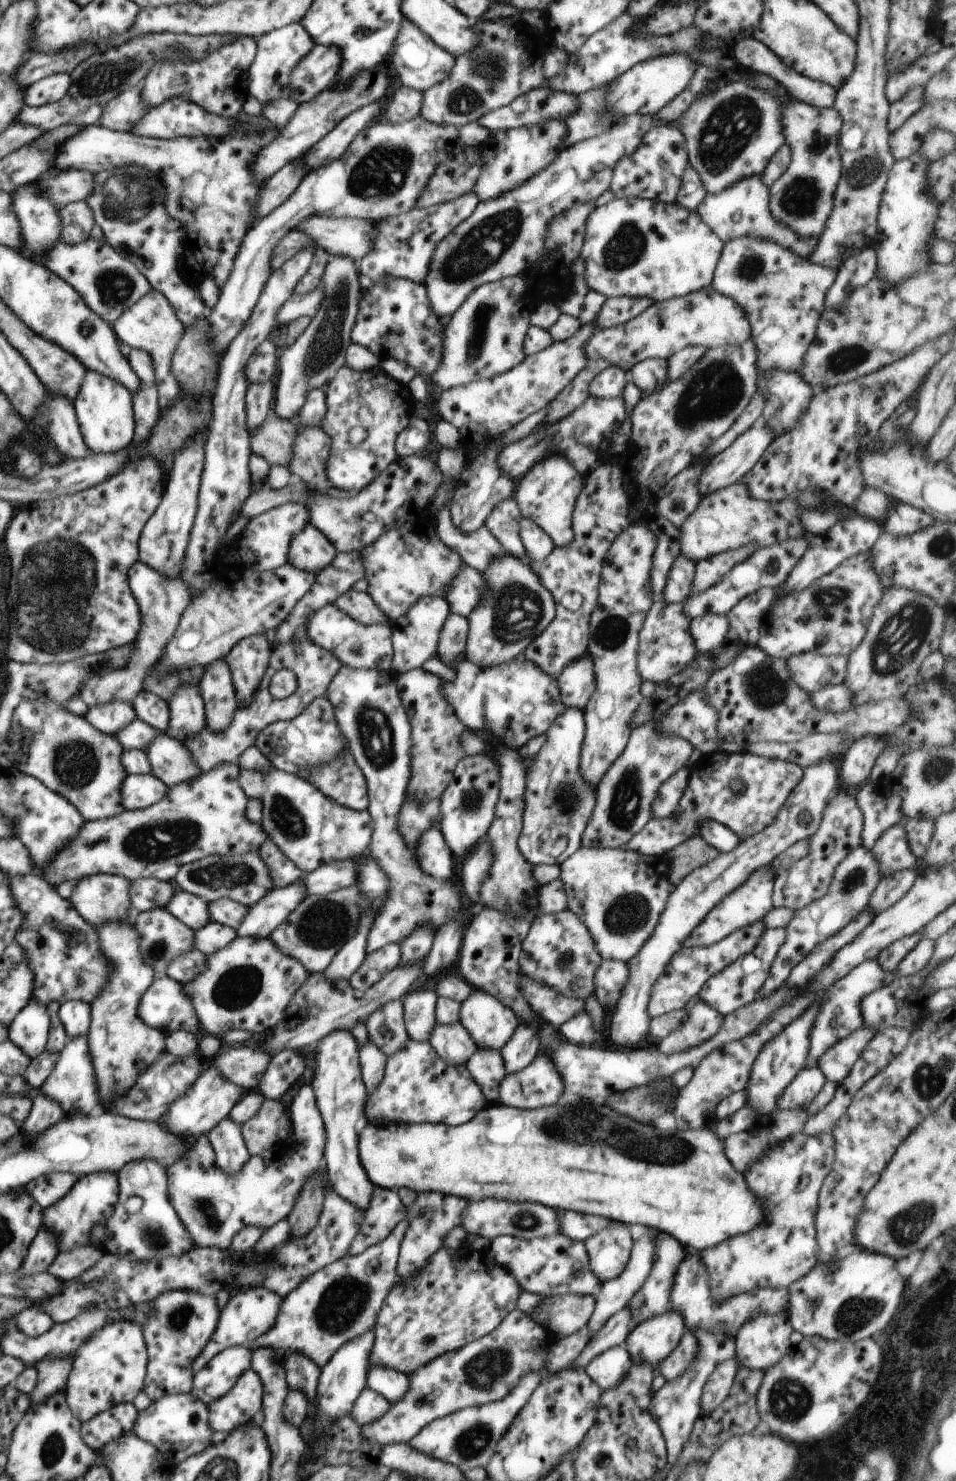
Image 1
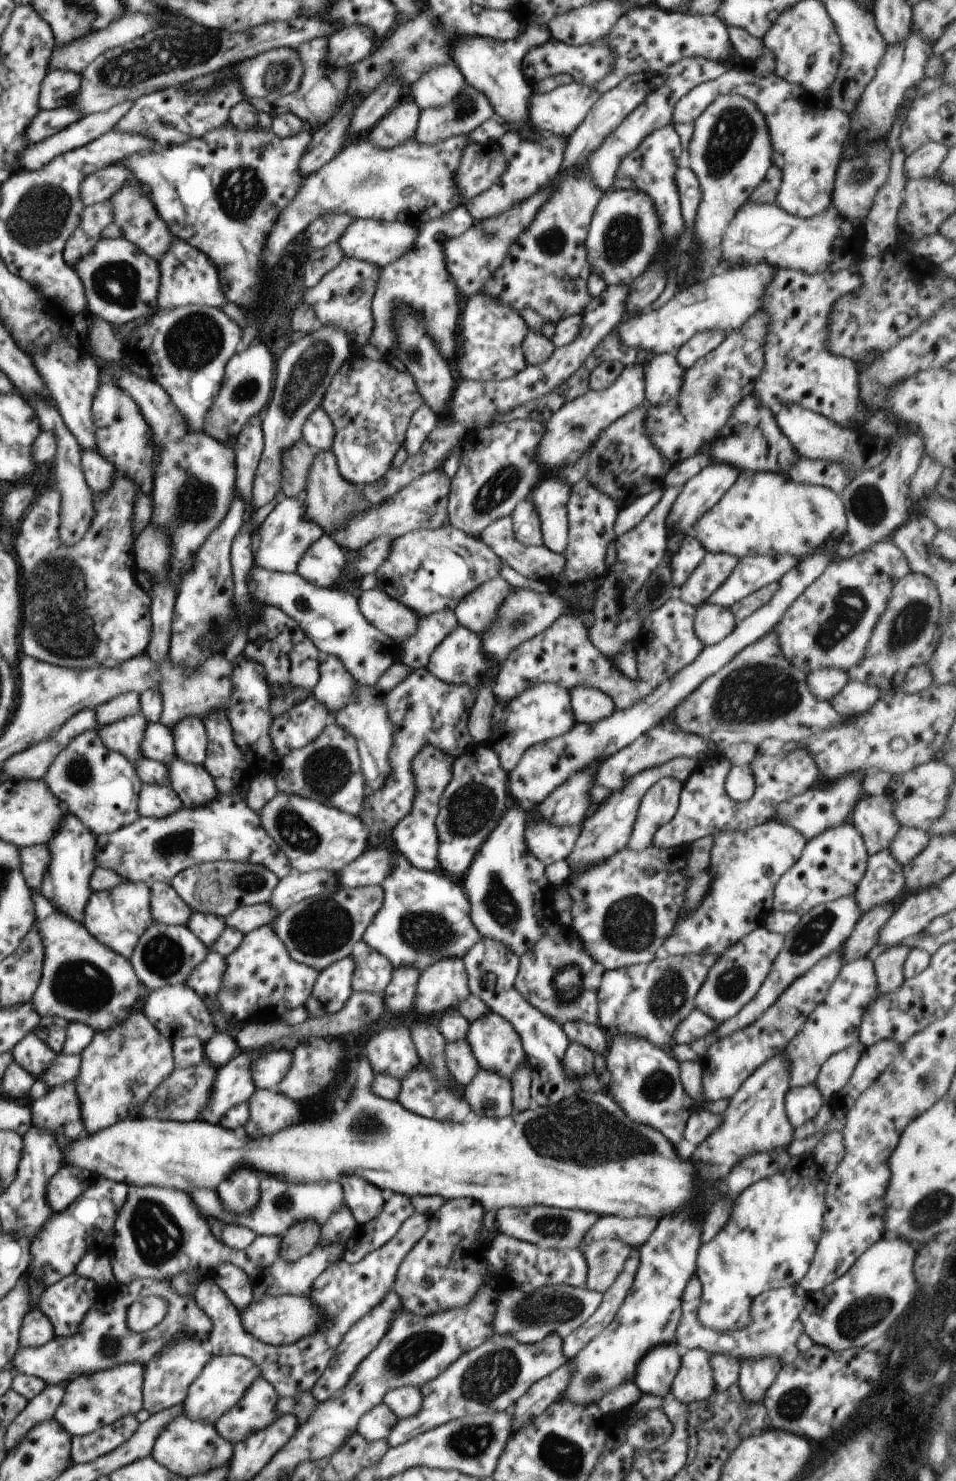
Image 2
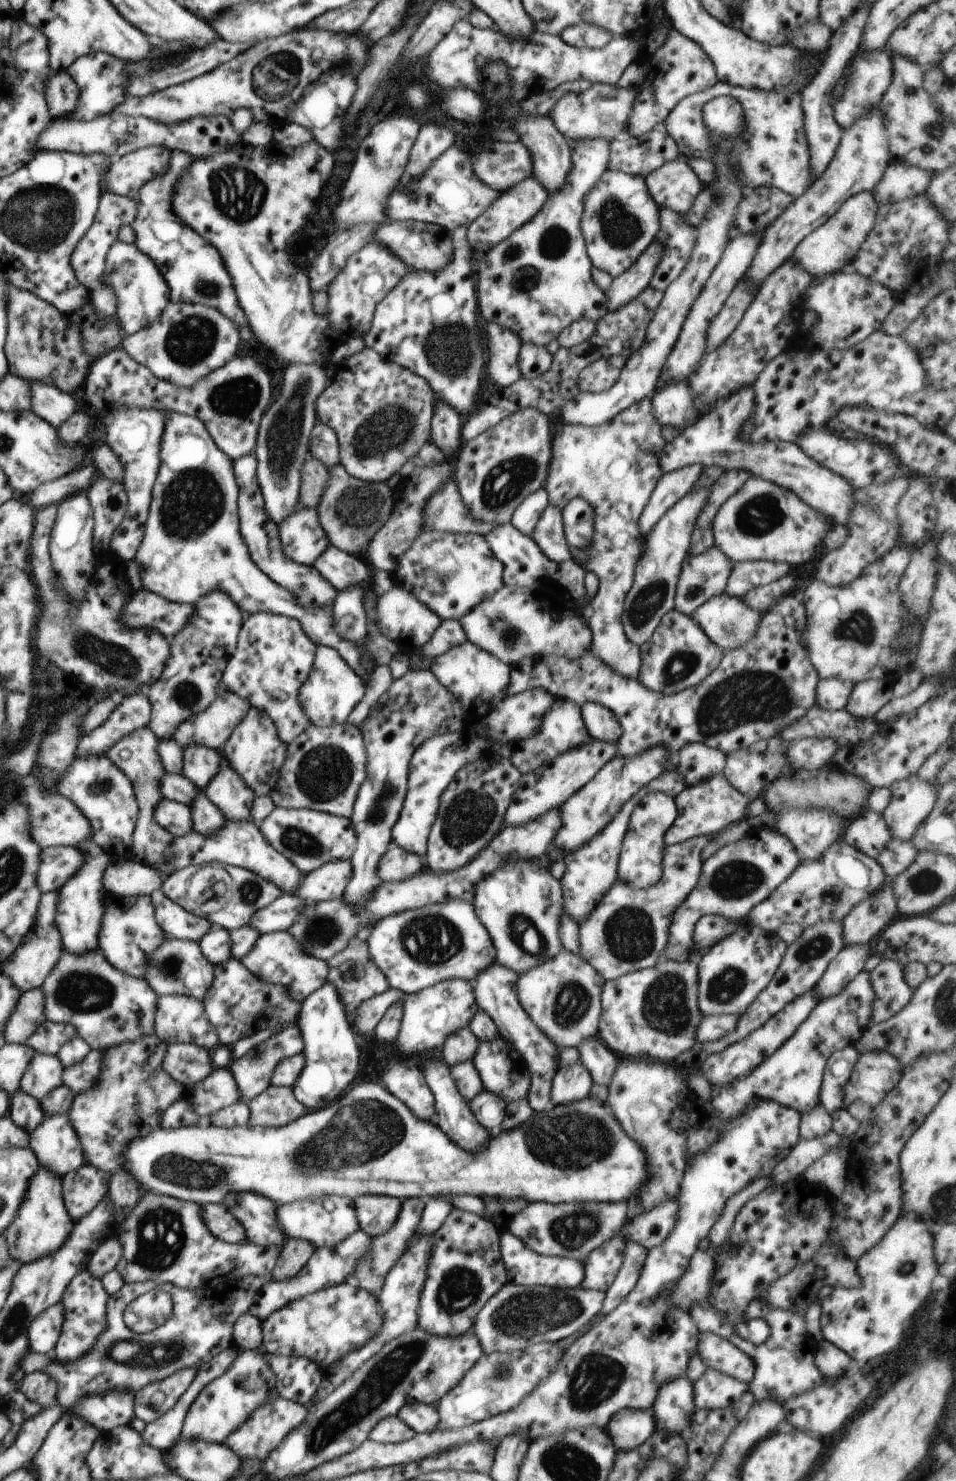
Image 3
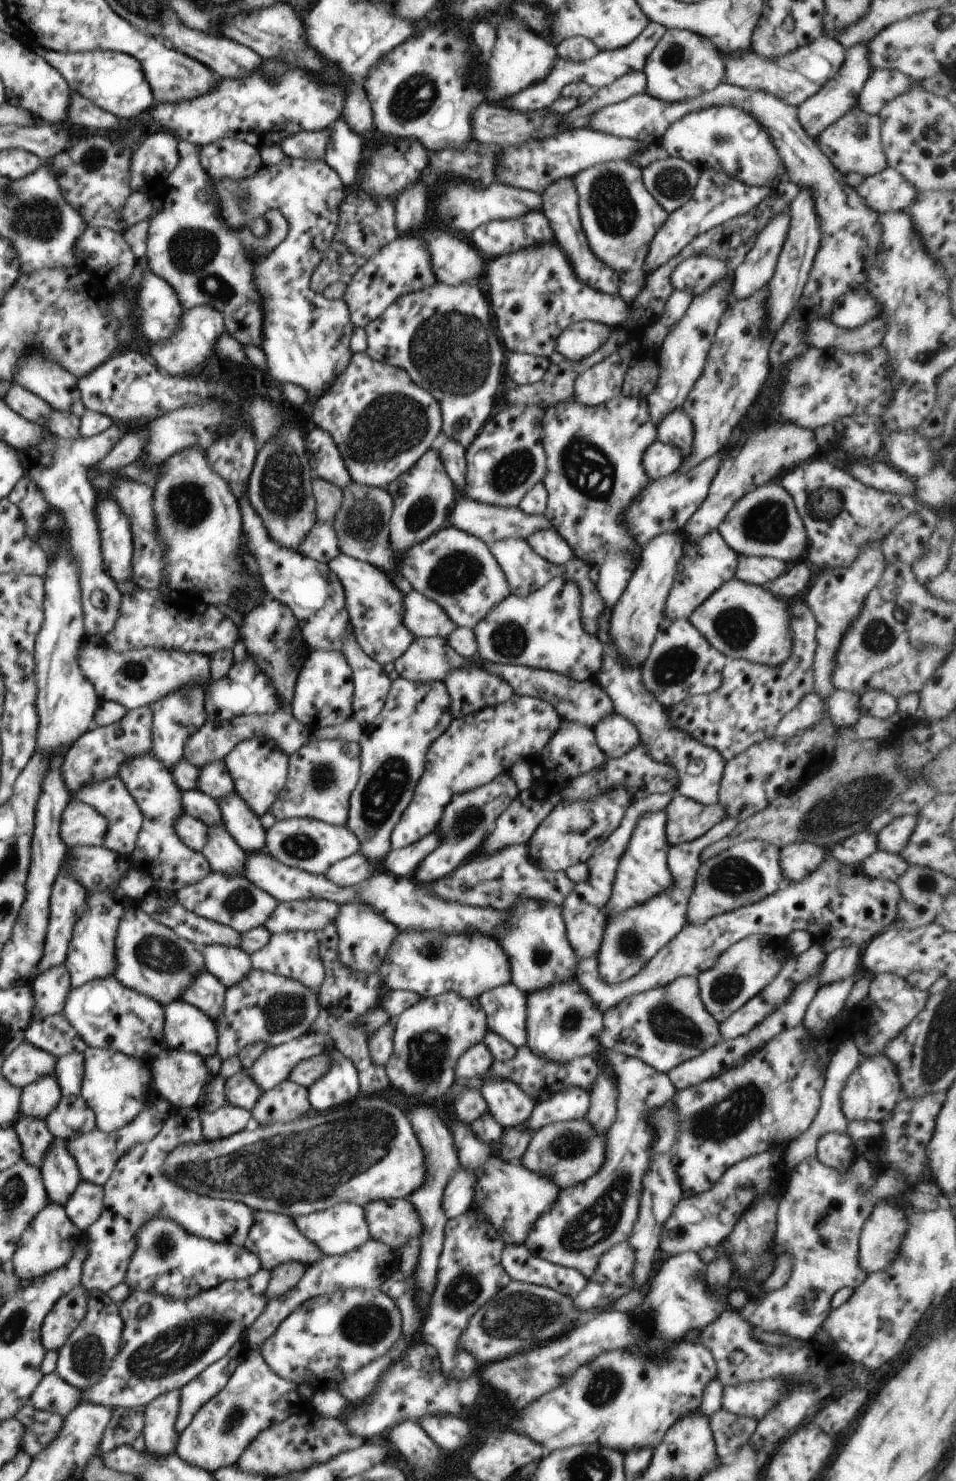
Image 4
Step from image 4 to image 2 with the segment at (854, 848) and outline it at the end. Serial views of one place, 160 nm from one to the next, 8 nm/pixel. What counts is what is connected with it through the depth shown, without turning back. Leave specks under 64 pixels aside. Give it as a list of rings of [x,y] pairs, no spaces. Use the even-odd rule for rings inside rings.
[[[889,794],[880,796],[868,796],[864,800],[860,800],[855,804],[849,821],[856,827],[856,830],[863,838],[866,850],[869,855],[887,850],[896,833],[901,829],[902,825],[893,813],[894,804]]]

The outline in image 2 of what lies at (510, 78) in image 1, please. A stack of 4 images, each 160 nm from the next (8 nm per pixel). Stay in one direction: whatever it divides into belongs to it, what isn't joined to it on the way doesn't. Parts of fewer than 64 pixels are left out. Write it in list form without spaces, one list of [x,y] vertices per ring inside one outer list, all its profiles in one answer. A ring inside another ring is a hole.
[[[468,86],[468,88],[464,88],[464,92],[462,92],[458,98],[455,98],[448,106],[421,110],[415,132],[415,139],[421,145],[433,145],[450,137],[458,135],[468,136],[470,132],[472,132],[474,128],[478,128],[484,120],[492,118],[492,114],[494,114],[494,110],[492,110],[490,102],[486,100],[486,96]]]

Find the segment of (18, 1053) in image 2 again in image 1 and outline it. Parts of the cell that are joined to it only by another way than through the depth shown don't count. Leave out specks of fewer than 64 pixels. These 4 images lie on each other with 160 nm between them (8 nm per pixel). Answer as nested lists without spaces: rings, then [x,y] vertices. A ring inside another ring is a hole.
[[[34,998],[13,1018],[9,1039],[31,1059],[47,1050],[50,1017],[47,1007]]]

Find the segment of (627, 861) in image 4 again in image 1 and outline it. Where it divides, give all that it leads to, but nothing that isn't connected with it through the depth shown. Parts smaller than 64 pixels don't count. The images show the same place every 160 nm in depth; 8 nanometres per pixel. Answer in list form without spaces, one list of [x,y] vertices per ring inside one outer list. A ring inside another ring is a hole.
[[[681,768],[660,785],[659,793],[651,804],[652,818],[665,819],[675,814],[684,790],[688,786],[689,774],[688,768]]]

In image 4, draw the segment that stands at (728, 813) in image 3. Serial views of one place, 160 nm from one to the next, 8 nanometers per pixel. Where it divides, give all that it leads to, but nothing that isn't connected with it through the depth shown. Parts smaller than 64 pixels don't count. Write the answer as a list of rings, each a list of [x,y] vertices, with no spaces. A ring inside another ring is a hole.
[[[676,792],[665,808],[667,823],[666,838],[669,846],[693,841],[706,834],[725,816],[723,806],[718,802],[703,805]]]

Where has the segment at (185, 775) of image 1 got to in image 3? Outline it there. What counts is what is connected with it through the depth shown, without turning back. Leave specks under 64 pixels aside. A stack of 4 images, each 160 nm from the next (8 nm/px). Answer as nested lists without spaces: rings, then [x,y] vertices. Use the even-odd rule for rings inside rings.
[[[199,789],[199,795],[190,805],[193,830],[203,835],[213,836],[225,825],[226,818],[222,811],[210,802],[210,799]]]

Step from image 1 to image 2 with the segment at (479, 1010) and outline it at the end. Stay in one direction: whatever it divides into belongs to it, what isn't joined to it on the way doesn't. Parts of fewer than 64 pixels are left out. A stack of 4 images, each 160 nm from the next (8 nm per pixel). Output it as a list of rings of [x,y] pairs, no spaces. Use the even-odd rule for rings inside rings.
[[[490,1010],[484,1017],[469,1024],[466,1040],[471,1046],[474,1058],[478,1061],[479,1068],[498,1073],[507,1081],[511,1082],[512,1072],[525,1064],[525,1052],[514,1027],[505,1018]]]

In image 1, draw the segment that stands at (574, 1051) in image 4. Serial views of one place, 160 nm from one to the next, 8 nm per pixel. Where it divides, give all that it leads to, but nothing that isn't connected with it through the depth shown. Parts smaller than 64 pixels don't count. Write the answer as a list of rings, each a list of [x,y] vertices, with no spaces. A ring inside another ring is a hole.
[[[568,908],[534,918],[521,949],[519,967],[524,977],[584,1002],[594,995],[595,974],[602,958],[587,926]]]

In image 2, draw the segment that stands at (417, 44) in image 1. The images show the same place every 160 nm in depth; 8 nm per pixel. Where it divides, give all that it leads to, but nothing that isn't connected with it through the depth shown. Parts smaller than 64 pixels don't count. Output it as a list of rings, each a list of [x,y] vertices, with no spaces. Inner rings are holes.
[[[440,66],[412,84],[413,102],[418,102],[420,110],[448,106],[464,86],[466,82],[456,66]]]

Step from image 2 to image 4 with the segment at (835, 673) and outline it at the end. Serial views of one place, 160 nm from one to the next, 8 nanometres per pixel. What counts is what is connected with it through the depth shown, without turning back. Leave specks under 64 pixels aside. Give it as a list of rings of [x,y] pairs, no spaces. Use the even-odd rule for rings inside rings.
[[[836,688],[826,701],[826,714],[838,729],[851,727],[858,722],[862,716],[858,708],[858,696]]]

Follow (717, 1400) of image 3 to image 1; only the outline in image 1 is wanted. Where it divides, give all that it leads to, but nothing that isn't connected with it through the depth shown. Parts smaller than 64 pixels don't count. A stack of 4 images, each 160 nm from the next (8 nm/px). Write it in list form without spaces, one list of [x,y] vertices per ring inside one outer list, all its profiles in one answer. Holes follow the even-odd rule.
[[[688,1330],[678,1346],[659,1364],[659,1371],[666,1381],[673,1381],[685,1373],[699,1354],[697,1338]]]

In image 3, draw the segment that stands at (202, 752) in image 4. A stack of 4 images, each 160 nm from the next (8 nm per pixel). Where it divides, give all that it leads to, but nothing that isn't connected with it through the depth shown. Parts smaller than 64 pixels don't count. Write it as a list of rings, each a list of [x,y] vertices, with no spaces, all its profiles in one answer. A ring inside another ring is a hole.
[[[221,688],[221,693],[206,710],[192,715],[172,736],[183,749],[200,745],[222,751],[234,728],[251,709],[246,699]]]

